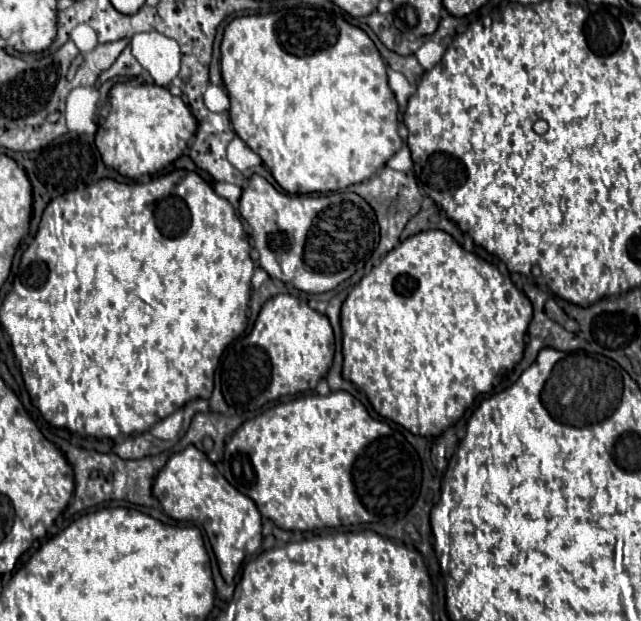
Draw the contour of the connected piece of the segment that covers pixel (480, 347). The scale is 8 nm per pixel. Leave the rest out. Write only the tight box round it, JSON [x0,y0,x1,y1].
[342,231,532,437]

